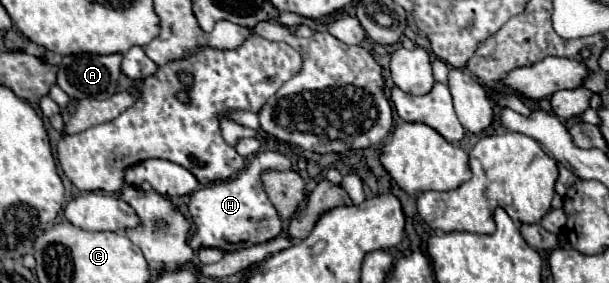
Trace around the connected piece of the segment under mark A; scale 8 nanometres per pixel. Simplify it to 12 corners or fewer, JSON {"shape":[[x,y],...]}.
{"shape":[[68,55],[58,87],[72,99],[116,93],[122,55]]}

